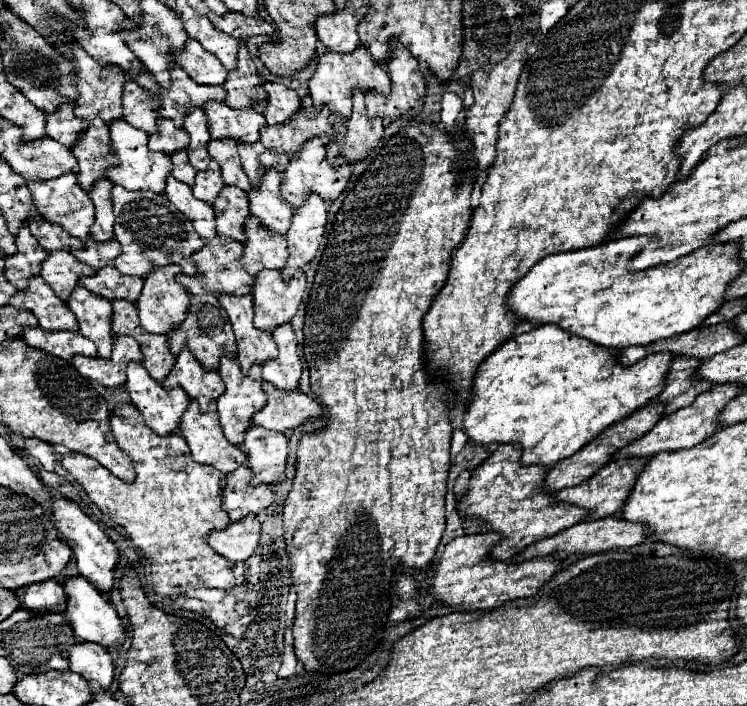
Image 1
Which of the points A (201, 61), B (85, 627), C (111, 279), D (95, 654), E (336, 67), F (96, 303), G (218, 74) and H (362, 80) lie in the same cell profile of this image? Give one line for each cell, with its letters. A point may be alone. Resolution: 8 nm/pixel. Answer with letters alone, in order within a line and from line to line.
A G
B
C
D
E H
F

